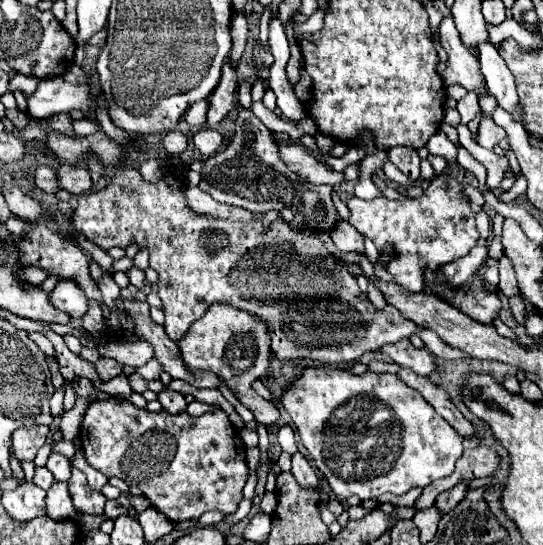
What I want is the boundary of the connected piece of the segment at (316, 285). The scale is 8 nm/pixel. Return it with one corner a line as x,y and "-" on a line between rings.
122,166
122,170
114,174
112,184
80,196
72,214
74,226
104,250
112,246
126,248
130,242
148,248
152,268
160,276
158,296
164,302
164,328
172,340
178,342
188,328
204,316
208,306
216,302
228,302
240,310
260,316
270,328
272,354
278,360
306,358
320,364
354,362
364,352
380,350
386,344
410,338
422,330
418,324
400,318
400,312
396,312
392,306
376,310
360,292
356,278
350,272
344,272
344,268
336,268
336,264
332,264
332,254
324,248
318,236
292,230
282,218
266,226
262,220
232,222
194,214
186,206
184,190
186,184
178,170
170,168
158,184
148,184
138,170
132,166

